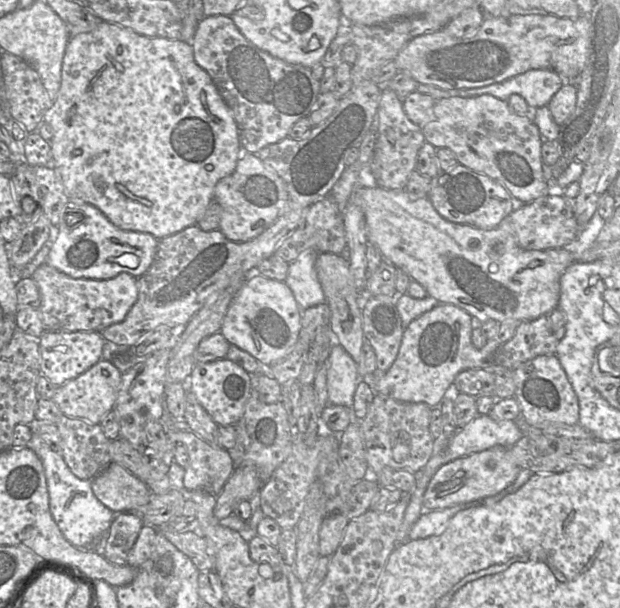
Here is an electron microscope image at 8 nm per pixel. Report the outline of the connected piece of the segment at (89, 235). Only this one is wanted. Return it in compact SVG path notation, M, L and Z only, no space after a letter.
M69 200L64 216L59 225L54 227L54 235L51 237L50 243L46 264L75 279L107 280L120 273L128 273L138 279L153 263L159 241L147 233L120 229L91 204L82 200Z

